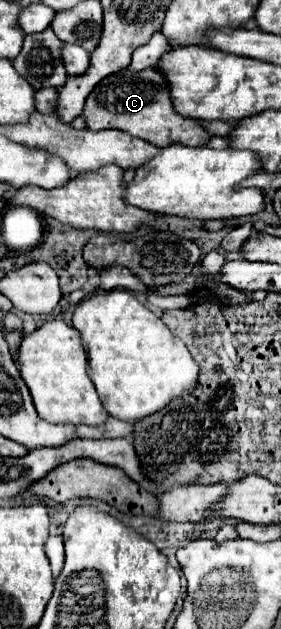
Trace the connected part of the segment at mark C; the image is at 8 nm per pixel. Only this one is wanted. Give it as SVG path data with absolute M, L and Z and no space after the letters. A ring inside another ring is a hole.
M125 68L107 76L87 96L83 116L87 120L89 130L103 128L125 130L131 136L149 140L157 148L163 148L165 144L171 142L181 142L187 146L205 146L211 138L211 134L199 124L199 120L185 118L173 108L169 82L159 68L147 68L141 72Z

